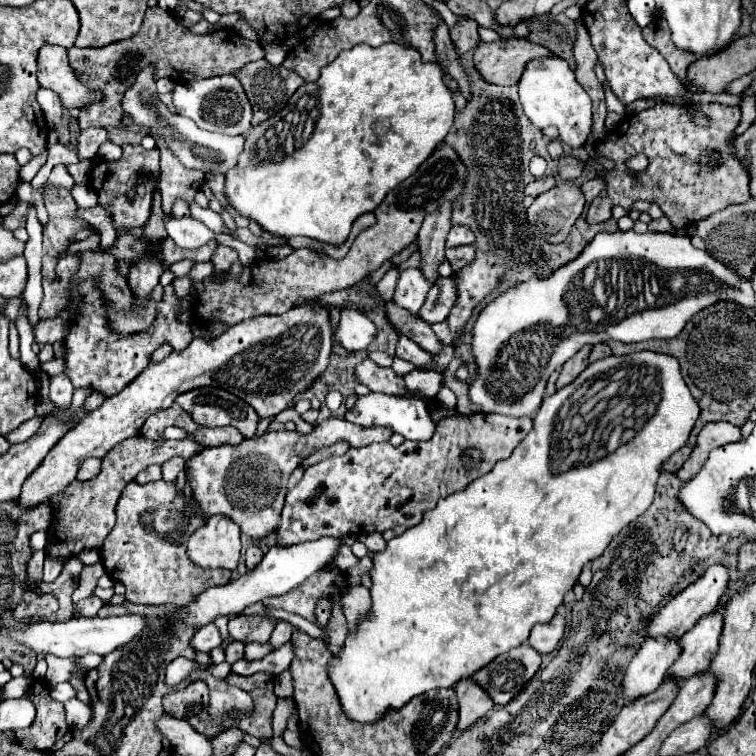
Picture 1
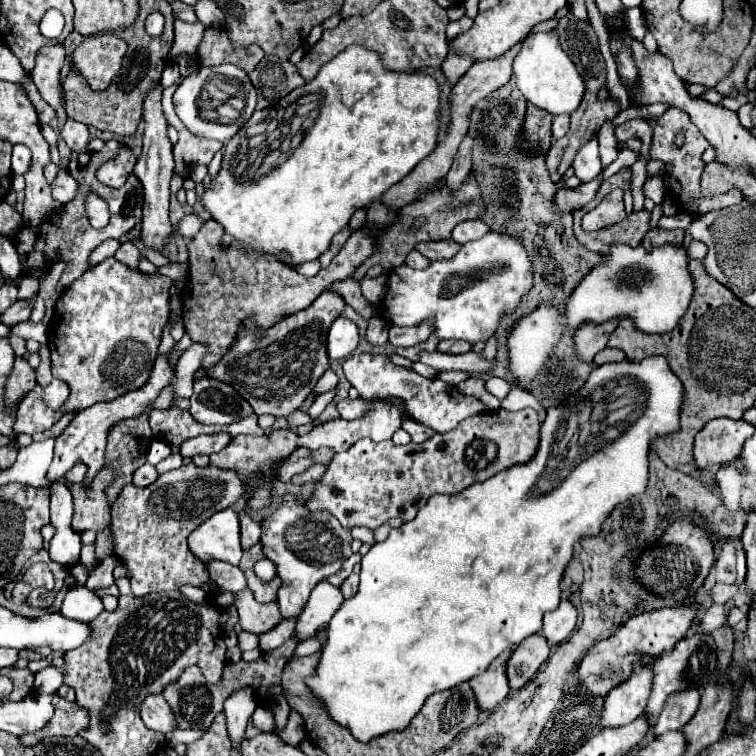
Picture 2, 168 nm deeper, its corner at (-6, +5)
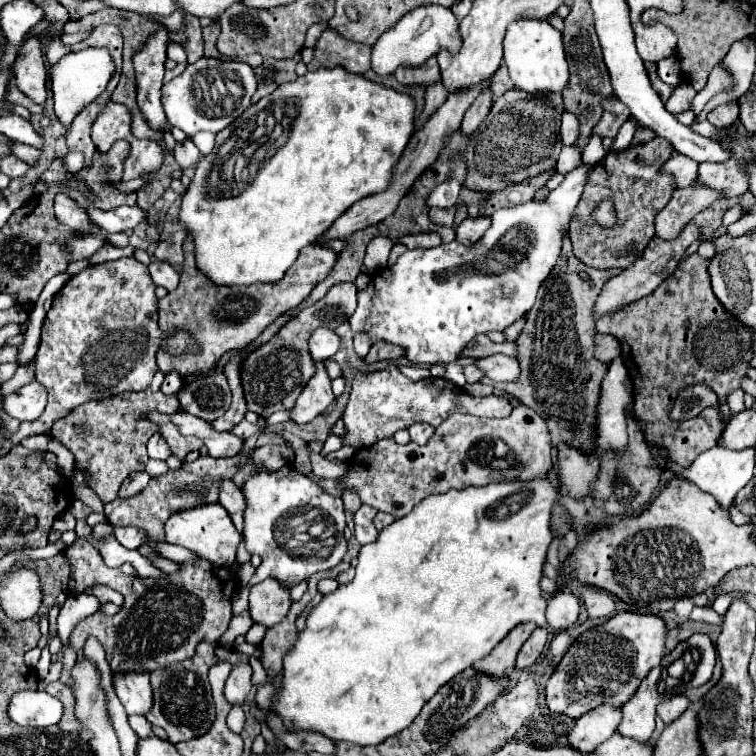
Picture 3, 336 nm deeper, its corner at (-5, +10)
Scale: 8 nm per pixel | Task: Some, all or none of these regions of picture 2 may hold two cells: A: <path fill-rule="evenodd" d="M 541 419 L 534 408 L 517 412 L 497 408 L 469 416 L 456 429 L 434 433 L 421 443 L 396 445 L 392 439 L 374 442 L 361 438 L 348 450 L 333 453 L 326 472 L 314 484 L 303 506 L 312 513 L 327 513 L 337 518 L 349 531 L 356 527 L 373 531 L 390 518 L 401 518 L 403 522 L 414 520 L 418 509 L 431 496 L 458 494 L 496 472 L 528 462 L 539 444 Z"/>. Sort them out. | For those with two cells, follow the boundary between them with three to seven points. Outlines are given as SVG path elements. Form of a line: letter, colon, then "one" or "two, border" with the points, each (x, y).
A: one

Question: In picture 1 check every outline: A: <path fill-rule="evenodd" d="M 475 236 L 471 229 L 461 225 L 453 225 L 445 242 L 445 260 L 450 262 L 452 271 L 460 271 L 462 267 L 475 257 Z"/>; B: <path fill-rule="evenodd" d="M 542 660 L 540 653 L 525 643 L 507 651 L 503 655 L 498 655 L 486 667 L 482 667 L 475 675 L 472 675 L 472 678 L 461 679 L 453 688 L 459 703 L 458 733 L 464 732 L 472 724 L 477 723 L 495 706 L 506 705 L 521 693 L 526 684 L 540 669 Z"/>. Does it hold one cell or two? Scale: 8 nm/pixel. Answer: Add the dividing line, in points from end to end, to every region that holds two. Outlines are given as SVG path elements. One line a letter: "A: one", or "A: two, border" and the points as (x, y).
A: two, border (474, 246), (464, 244), (445, 248)
B: two, border (470, 679), (486, 693), (495, 705)

